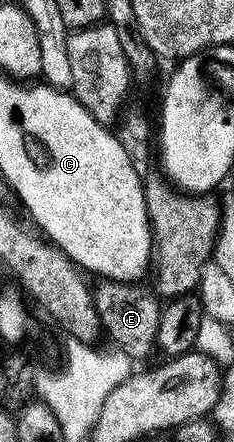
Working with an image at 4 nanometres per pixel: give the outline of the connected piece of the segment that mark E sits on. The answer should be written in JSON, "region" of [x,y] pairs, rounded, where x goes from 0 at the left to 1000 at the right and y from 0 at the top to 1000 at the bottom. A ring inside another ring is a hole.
{"region":[[[436,631],[397,647],[393,665],[419,719],[444,753],[491,771],[500,796],[534,799],[560,819],[607,817],[645,796],[662,796],[684,749],[684,713],[692,690],[679,674],[637,652],[547,636],[474,636]]]}

